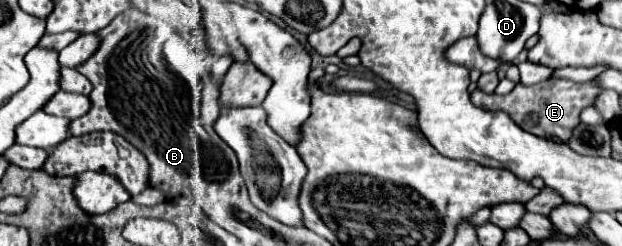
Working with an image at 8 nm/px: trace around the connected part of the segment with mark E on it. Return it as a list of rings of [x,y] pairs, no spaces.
[[[549,78],[533,86],[523,86],[517,84],[511,94],[499,96],[499,94],[485,94],[481,90],[475,90],[471,94],[471,102],[483,110],[503,110],[511,116],[511,120],[523,128],[525,132],[531,132],[541,138],[553,138],[561,142],[569,142],[573,128],[579,122],[579,112],[585,106],[591,106],[597,92],[601,88],[595,86],[593,82],[577,84],[571,80],[559,80],[559,78]]]

